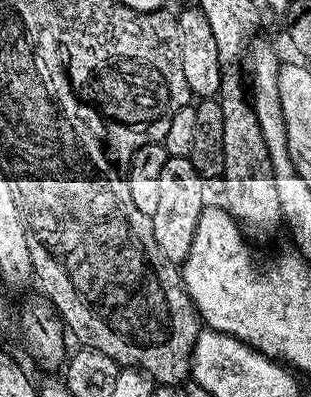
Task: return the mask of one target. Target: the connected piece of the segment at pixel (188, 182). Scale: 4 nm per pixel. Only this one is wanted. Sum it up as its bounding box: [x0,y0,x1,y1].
[151,158,207,264]

